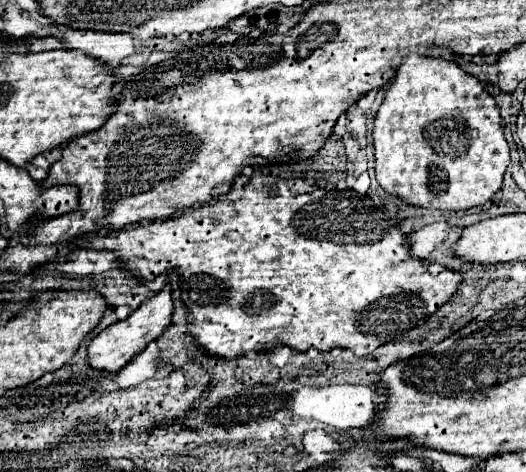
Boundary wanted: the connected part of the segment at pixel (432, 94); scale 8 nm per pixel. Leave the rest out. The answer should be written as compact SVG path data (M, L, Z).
M410 55L398 67L396 79L388 85L384 103L374 123L374 157L376 181L380 187L406 201L408 205L440 211L466 211L484 205L500 187L504 171L510 163L508 143L500 125L500 109L484 85L464 73L456 63L442 57Z

